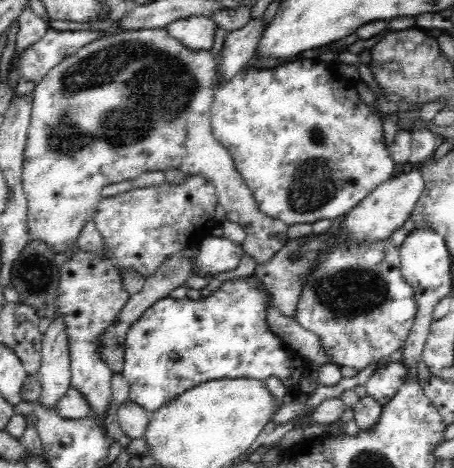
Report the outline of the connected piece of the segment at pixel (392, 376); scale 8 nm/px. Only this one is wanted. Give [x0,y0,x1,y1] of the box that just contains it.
[364,361,407,405]

